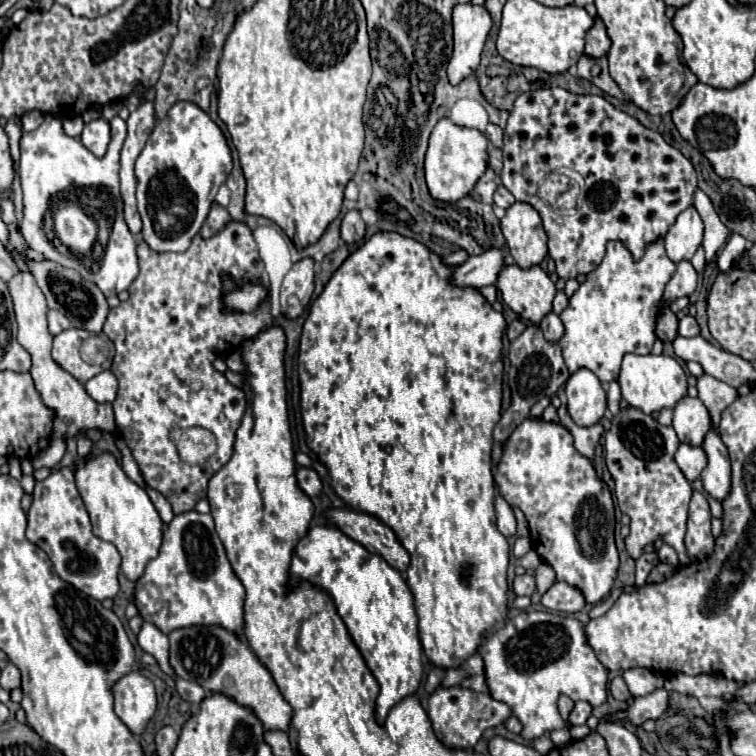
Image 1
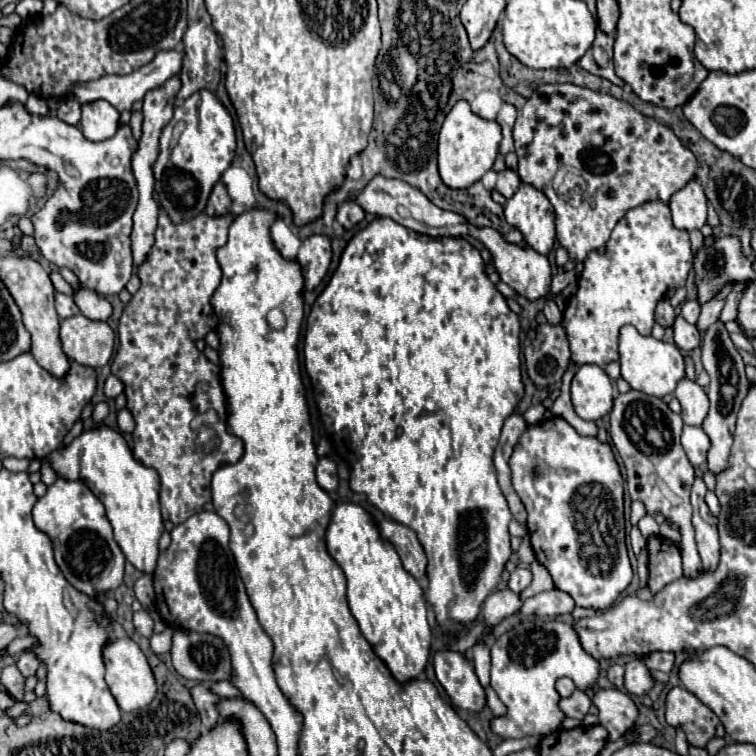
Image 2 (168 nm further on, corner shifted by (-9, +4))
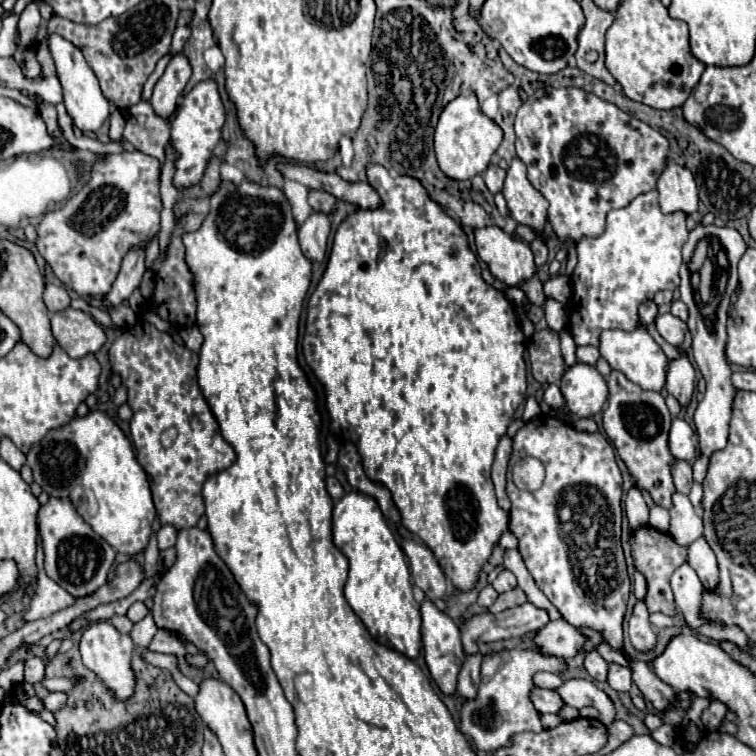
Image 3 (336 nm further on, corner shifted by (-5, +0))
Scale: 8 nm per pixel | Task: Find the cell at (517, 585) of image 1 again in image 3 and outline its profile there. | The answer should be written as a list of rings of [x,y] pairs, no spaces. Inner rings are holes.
[[[503,569],[491,585],[495,587],[495,591],[497,591],[497,593],[505,593],[505,591],[509,591],[509,589],[517,587],[517,579],[515,579],[515,575],[513,575],[511,571]]]

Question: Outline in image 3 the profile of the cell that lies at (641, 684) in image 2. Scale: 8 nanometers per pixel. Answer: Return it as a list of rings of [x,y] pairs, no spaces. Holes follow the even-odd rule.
[[[609,663],[609,673],[607,673],[607,683],[615,689],[615,691],[629,691],[633,685],[631,679],[631,671],[623,665],[617,663]]]

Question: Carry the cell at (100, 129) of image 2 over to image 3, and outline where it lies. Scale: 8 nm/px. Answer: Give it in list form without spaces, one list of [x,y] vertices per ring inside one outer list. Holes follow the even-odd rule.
[[[57,33],[49,35],[47,37],[47,47],[49,47],[49,53],[51,53],[51,57],[55,61],[55,67],[57,67],[57,79],[59,79],[61,89],[63,89],[63,105],[67,107],[67,113],[73,117],[75,125],[81,131],[97,131],[103,125],[103,121],[109,117],[111,105],[101,93],[95,73],[87,65],[83,53],[73,43],[63,39],[61,35],[57,35]]]

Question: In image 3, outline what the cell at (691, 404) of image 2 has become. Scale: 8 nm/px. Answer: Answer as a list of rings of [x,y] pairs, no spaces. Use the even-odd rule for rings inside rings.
[[[689,339],[689,343],[683,341],[677,347],[679,357],[671,359],[667,365],[665,389],[669,391],[669,395],[673,395],[681,403],[681,407],[687,407],[687,403],[691,401],[693,391],[695,391],[695,369],[685,353],[689,349],[689,345],[691,345],[691,339]]]

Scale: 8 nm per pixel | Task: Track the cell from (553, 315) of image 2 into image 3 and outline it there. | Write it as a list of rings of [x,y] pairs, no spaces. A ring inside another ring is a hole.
[[[531,277],[527,281],[523,281],[523,285],[519,285],[519,289],[525,293],[525,297],[533,303],[533,305],[543,305],[545,303],[545,295],[543,295],[543,285],[539,281],[539,277]]]

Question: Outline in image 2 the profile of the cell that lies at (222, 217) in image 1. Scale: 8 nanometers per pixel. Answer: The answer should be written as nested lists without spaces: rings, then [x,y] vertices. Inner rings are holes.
[[[219,181],[213,191],[211,191],[211,197],[209,197],[209,203],[207,203],[207,215],[209,217],[221,217],[225,213],[231,211],[231,199],[225,191],[225,185]]]

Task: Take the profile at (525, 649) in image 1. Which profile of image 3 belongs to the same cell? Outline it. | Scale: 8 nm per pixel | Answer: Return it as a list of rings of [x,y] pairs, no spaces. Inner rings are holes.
[[[525,647],[525,649],[511,649],[511,651],[501,651],[493,653],[483,659],[481,665],[481,683],[477,689],[475,699],[467,699],[461,705],[459,711],[459,731],[473,741],[473,745],[481,751],[495,751],[499,747],[509,745],[511,735],[521,733],[521,731],[535,731],[539,733],[543,729],[539,713],[535,711],[529,691],[535,687],[533,685],[533,673],[537,671],[551,671],[559,673],[563,671],[563,659],[557,657],[547,657],[535,647]]]

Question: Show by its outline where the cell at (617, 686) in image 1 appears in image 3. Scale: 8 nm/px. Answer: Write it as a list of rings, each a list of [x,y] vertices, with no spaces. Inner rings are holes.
[[[589,651],[589,653],[585,653],[583,667],[585,667],[585,671],[591,675],[591,679],[595,679],[595,681],[605,681],[605,679],[607,679],[609,663],[607,663],[597,651]]]

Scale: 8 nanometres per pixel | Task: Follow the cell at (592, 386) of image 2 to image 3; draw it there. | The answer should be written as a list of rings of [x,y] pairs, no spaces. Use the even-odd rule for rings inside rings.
[[[575,363],[561,379],[561,393],[571,413],[577,417],[591,417],[599,413],[607,401],[607,383],[595,367]]]

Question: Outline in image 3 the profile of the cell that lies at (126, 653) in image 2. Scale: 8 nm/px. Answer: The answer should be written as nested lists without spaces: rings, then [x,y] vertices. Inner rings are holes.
[[[95,621],[87,625],[81,633],[79,653],[83,665],[97,673],[97,677],[105,683],[105,687],[113,689],[119,699],[129,699],[133,695],[135,679],[131,671],[131,655],[133,655],[133,641],[129,635],[121,635],[109,621]]]

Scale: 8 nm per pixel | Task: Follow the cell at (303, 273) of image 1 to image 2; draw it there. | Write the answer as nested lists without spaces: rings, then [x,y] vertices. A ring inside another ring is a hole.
[[[313,235],[307,241],[303,241],[297,263],[301,265],[303,279],[305,279],[305,291],[313,291],[323,277],[327,275],[329,263],[331,263],[331,241],[325,235]]]

